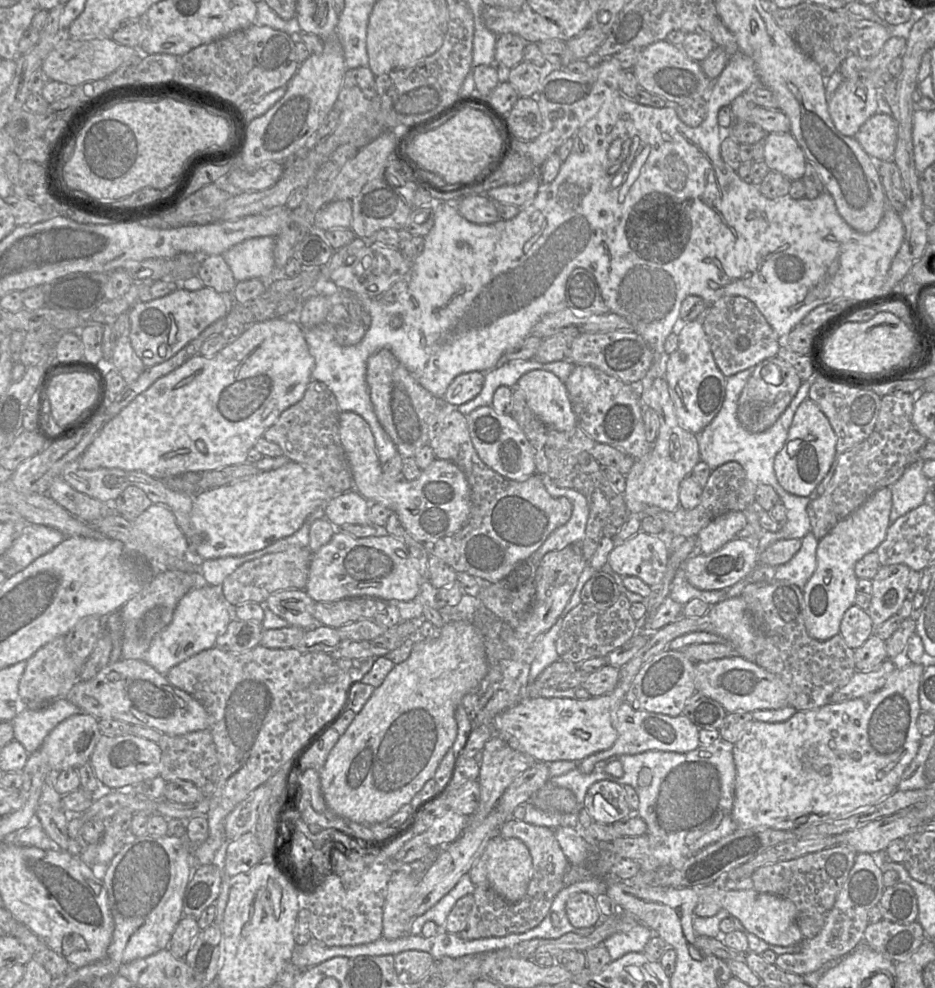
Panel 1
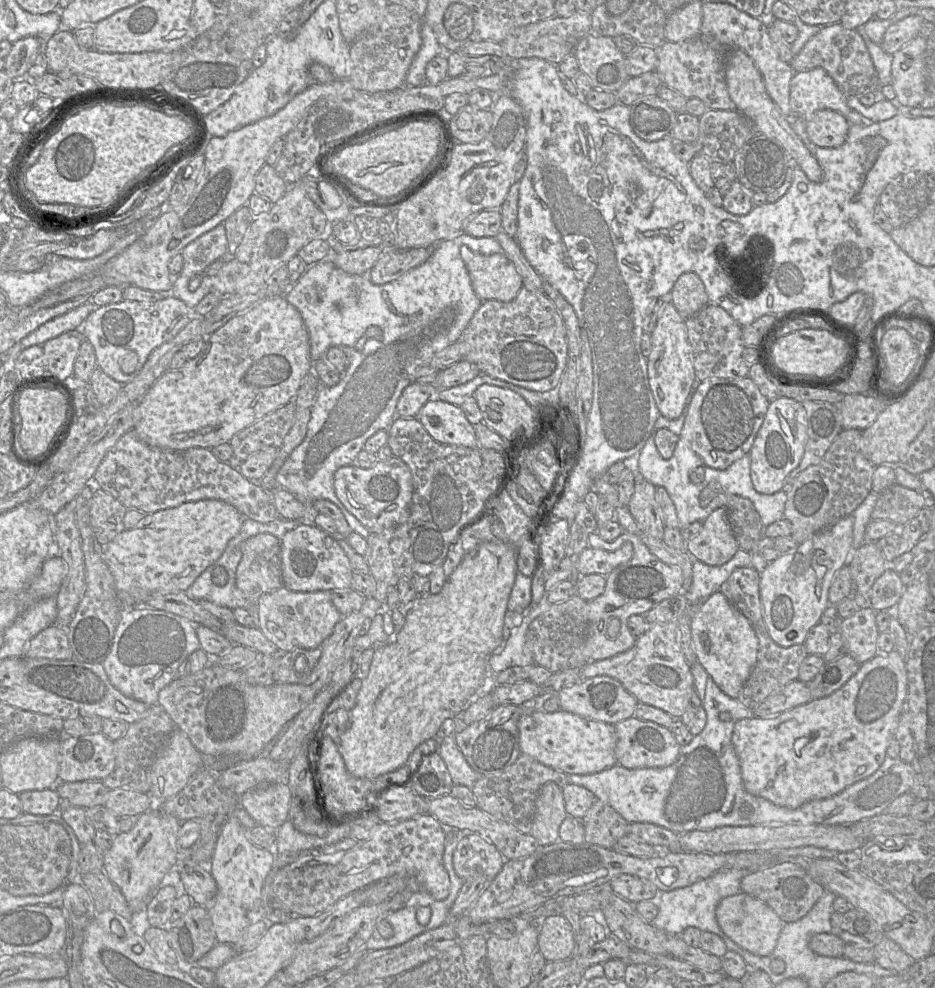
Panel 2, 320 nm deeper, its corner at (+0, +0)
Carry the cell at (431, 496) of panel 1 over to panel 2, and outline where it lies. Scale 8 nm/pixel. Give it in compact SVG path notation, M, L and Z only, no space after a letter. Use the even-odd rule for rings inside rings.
M398 457L378 461L371 468L353 464L337 469L333 476L335 493L352 515L370 532L382 531L405 522L409 517L412 499L412 476L408 466Z

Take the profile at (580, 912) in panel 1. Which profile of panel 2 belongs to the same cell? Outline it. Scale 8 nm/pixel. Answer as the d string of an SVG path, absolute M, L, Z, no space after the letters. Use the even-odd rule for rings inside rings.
M562 914L550 915L541 920L538 951L547 962L569 958L574 946L572 926Z

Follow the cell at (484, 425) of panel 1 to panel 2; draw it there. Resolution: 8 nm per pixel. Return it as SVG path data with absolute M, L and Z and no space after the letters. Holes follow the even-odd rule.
M439 399L429 400L416 417L436 441L478 448L474 426L466 419L460 406Z

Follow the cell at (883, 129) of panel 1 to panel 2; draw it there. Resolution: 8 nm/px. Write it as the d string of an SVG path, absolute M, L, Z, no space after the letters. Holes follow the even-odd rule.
M824 109L805 119L805 126L812 143L819 147L833 148L846 141L851 124L841 113Z

